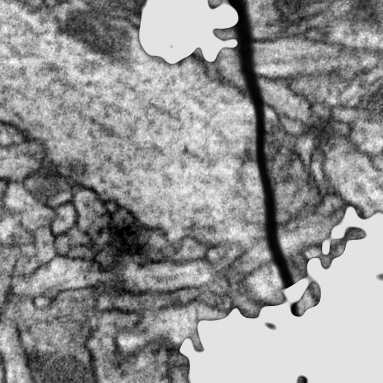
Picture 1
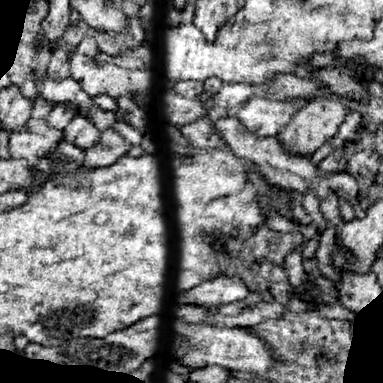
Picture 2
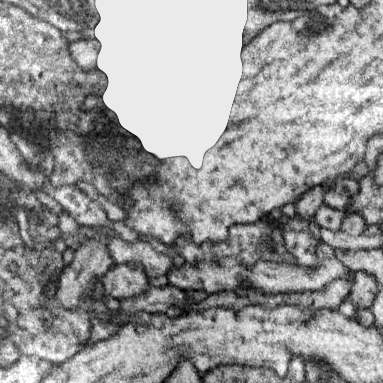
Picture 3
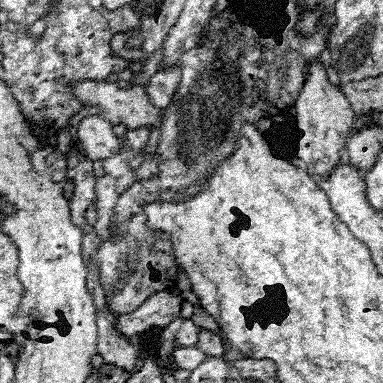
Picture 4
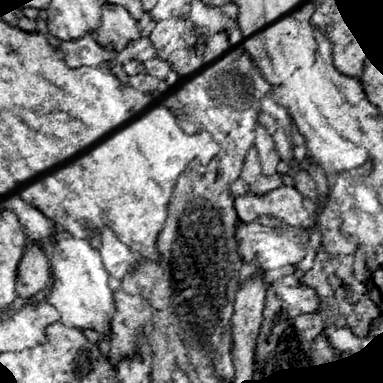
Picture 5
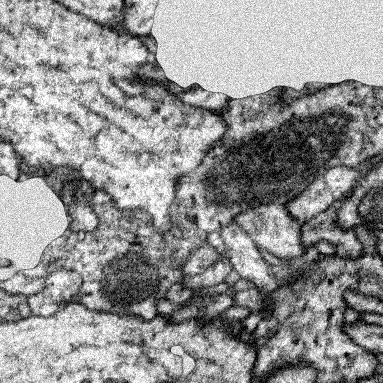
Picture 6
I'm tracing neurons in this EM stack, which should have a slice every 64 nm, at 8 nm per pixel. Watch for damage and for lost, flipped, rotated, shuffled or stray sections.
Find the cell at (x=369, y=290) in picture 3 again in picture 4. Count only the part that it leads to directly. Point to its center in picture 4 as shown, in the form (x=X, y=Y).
(x=109, y=376)

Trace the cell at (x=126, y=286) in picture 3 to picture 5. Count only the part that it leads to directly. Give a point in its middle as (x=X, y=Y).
(x=288, y=204)

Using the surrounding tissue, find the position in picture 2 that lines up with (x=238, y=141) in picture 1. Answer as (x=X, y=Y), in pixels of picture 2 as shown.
(x=190, y=250)

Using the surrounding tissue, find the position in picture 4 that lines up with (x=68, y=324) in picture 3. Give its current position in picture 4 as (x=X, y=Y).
(x=43, y=88)

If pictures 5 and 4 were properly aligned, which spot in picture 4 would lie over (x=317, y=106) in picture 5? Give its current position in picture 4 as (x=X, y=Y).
(x=40, y=217)

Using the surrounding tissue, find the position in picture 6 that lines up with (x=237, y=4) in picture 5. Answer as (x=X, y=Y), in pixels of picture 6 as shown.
(x=36, y=317)

